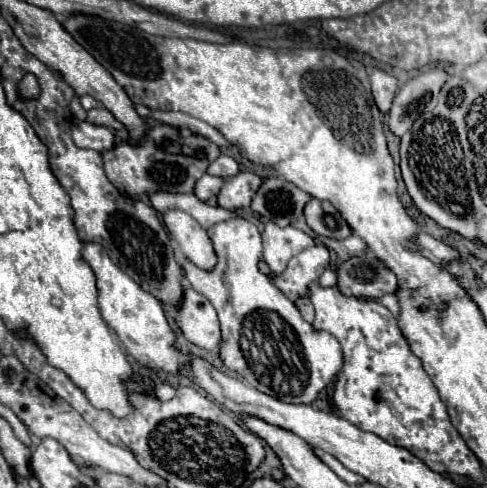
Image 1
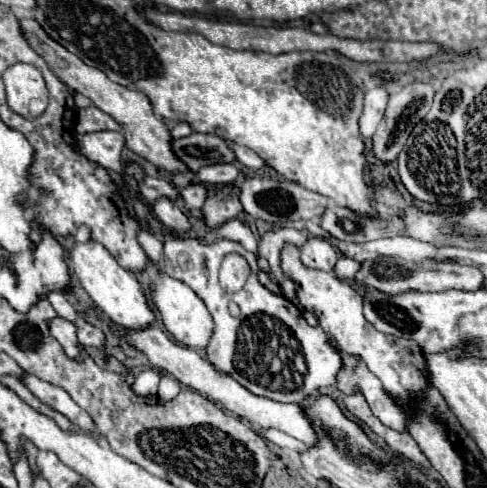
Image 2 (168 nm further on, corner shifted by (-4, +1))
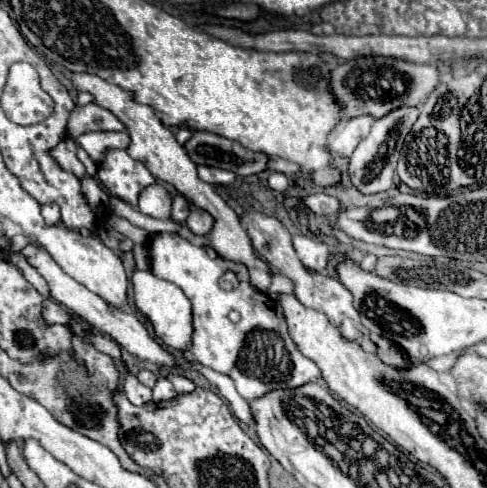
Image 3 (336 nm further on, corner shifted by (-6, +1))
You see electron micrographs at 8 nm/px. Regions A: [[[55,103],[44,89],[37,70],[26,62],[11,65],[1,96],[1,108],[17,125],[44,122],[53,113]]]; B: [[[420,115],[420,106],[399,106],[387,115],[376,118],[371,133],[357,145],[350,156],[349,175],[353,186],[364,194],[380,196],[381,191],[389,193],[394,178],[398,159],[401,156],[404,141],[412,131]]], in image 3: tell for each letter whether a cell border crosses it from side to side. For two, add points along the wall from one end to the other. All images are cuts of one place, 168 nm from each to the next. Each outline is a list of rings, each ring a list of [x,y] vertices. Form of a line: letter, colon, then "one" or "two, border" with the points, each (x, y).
A: one
B: one

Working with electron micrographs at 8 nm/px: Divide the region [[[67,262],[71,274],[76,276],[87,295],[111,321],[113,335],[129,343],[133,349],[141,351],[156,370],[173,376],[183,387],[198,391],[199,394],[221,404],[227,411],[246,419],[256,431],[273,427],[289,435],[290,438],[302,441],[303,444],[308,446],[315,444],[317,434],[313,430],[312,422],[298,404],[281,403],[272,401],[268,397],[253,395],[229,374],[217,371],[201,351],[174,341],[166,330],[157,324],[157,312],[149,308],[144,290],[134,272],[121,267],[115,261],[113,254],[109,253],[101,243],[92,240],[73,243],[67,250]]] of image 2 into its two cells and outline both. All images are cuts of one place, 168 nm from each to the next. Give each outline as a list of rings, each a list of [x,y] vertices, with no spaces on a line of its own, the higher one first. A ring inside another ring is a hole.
[[[92,240],[73,243],[67,250],[67,262],[71,274],[76,276],[87,295],[112,323],[135,330],[158,323],[157,312],[149,308],[134,272],[121,267],[101,243]]]
[[[112,322],[110,324],[113,335],[121,341],[129,343],[133,349],[141,351],[156,370],[173,376],[183,387],[198,391],[199,394],[221,404],[227,411],[246,419],[251,423],[254,430],[273,427],[308,446],[314,445],[317,441],[317,434],[313,430],[312,422],[309,421],[298,404],[281,403],[272,401],[268,397],[253,395],[251,391],[239,385],[229,374],[217,371],[201,351],[190,349],[190,347],[185,347],[174,341],[161,325],[154,324],[135,330],[127,329]]]

